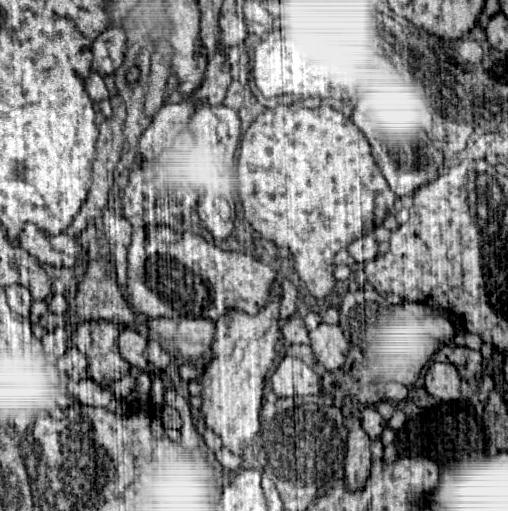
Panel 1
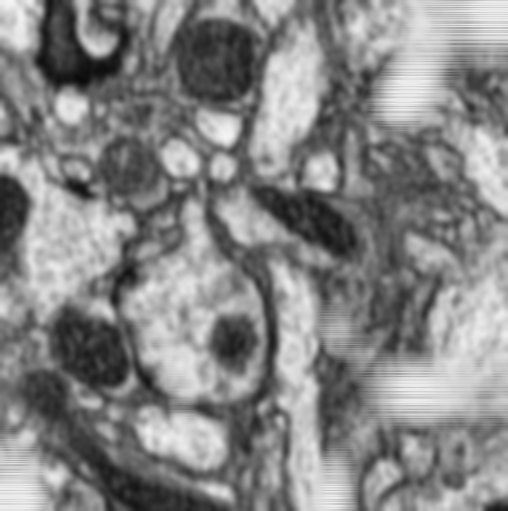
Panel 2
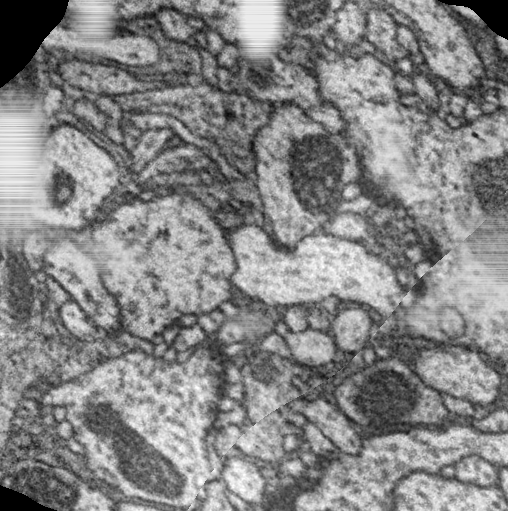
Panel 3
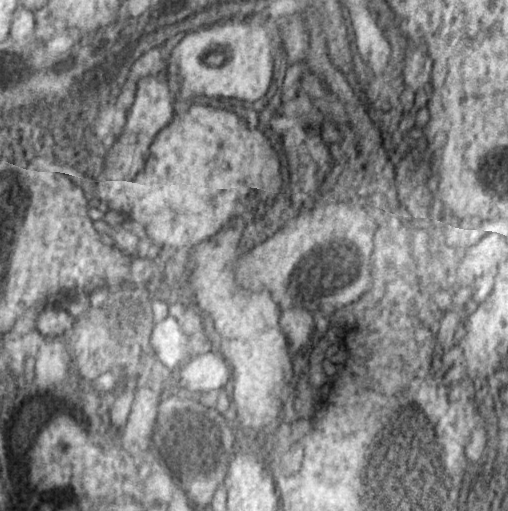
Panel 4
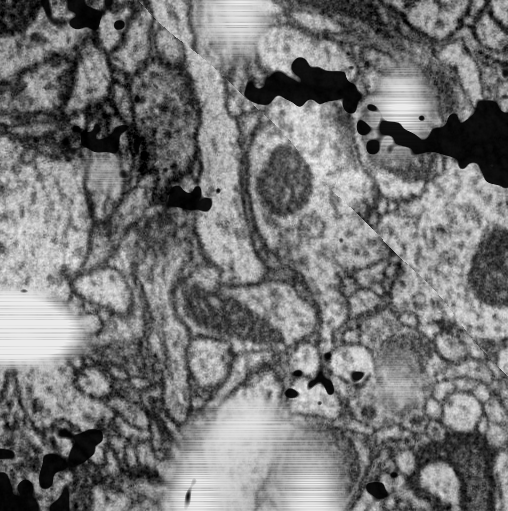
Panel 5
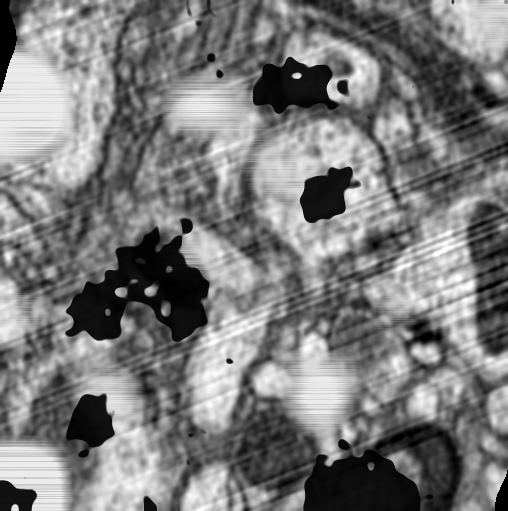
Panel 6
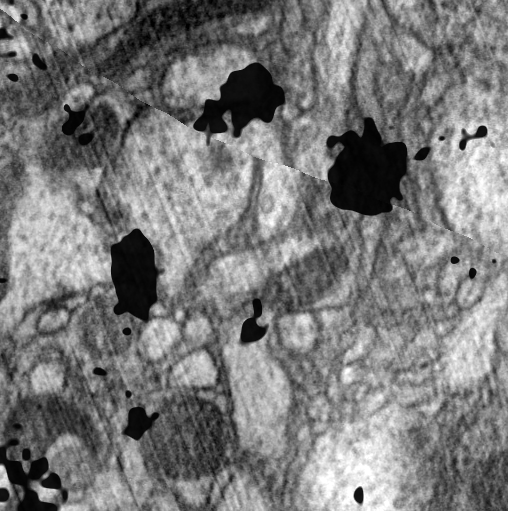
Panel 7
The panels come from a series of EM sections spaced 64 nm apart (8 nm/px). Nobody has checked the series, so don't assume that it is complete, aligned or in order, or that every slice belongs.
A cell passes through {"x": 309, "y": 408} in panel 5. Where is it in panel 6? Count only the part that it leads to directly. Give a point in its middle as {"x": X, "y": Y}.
{"x": 271, "y": 381}

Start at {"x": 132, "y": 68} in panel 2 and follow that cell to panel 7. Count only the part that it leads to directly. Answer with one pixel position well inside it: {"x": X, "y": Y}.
{"x": 97, "y": 422}

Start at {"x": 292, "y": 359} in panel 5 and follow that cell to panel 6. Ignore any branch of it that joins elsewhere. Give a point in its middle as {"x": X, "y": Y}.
{"x": 287, "y": 337}

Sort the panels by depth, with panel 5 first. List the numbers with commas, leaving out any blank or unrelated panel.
5, 2, 7, 1, 6, 4, 3

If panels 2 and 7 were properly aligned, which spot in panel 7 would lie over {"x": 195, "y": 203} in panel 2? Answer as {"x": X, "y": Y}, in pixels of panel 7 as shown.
{"x": 174, "y": 295}

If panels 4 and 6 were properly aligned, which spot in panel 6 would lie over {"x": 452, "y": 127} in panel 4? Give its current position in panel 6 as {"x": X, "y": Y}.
{"x": 91, "y": 98}

